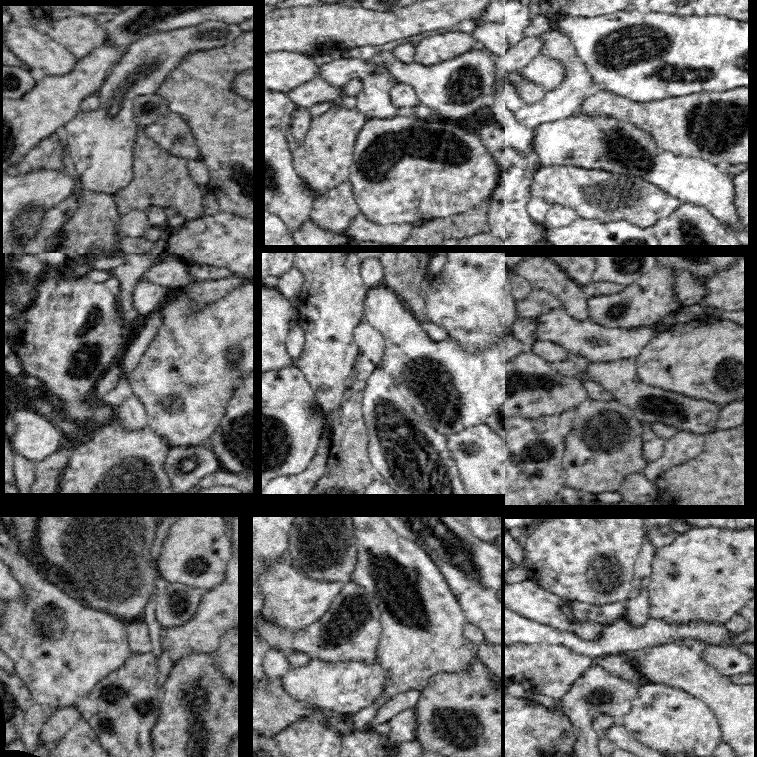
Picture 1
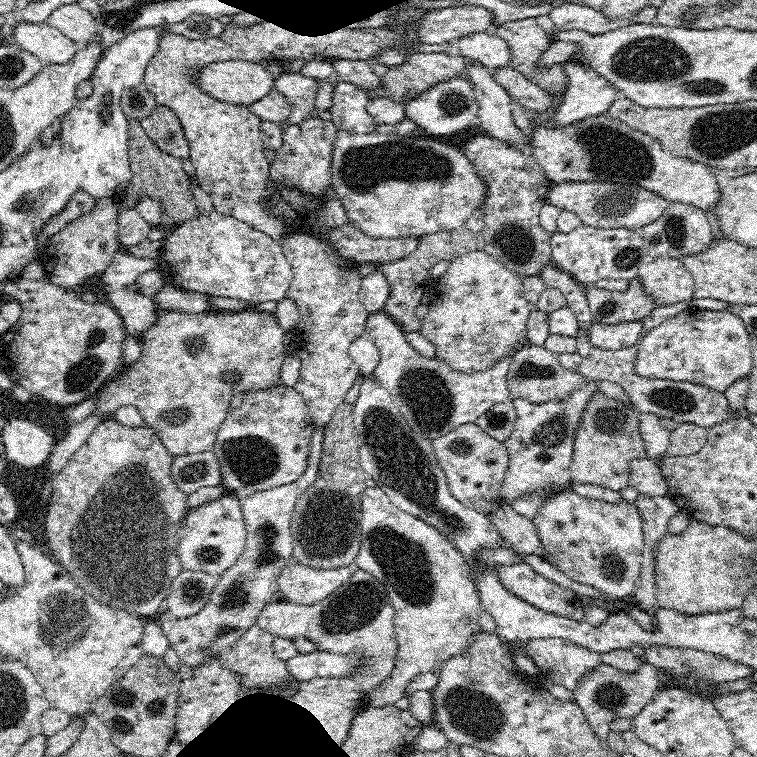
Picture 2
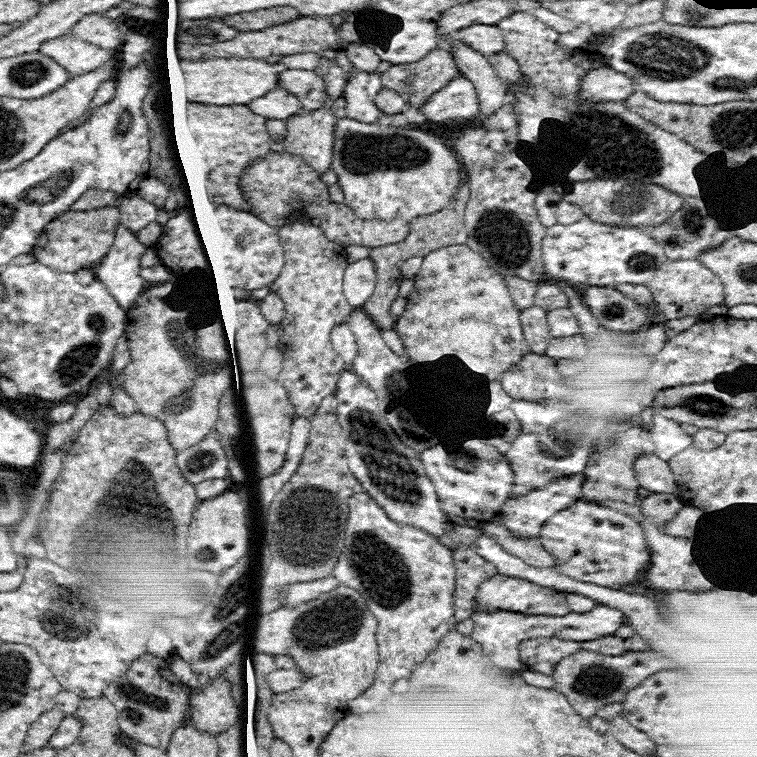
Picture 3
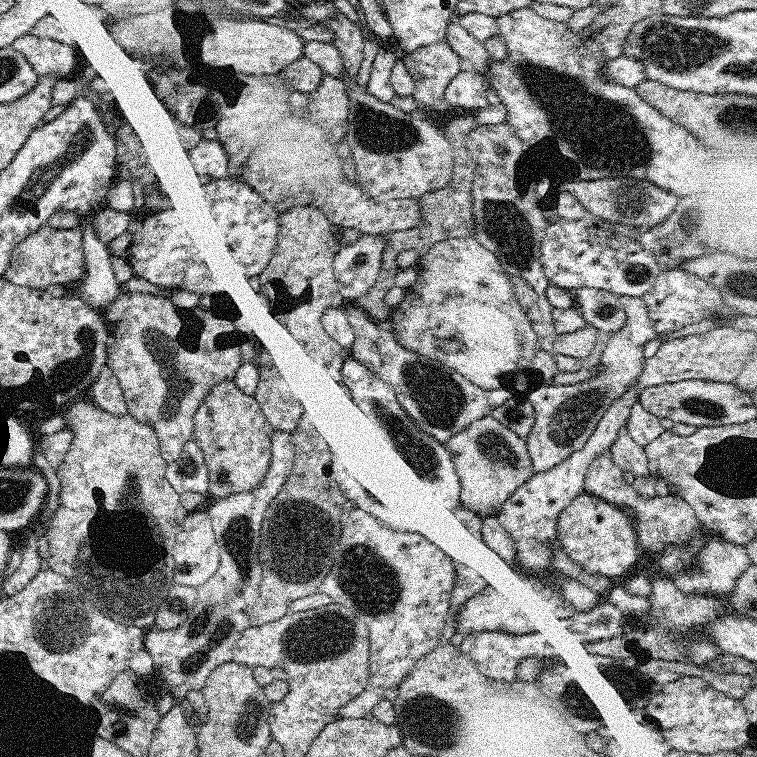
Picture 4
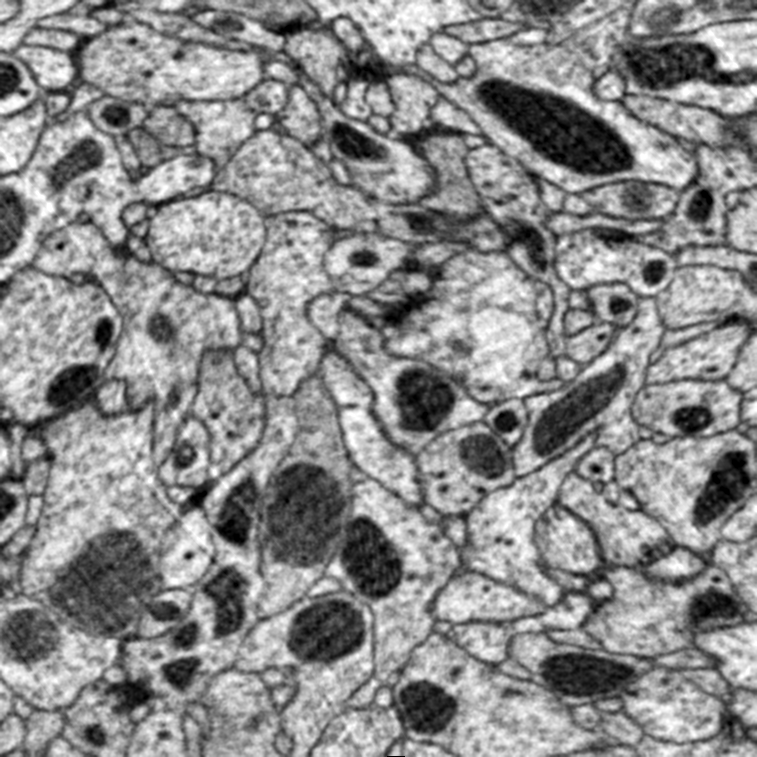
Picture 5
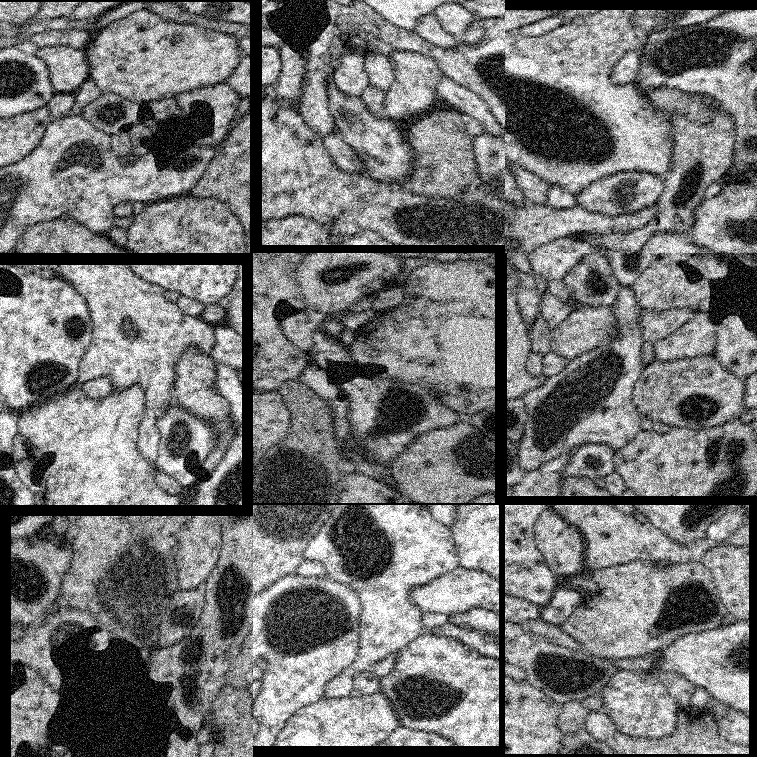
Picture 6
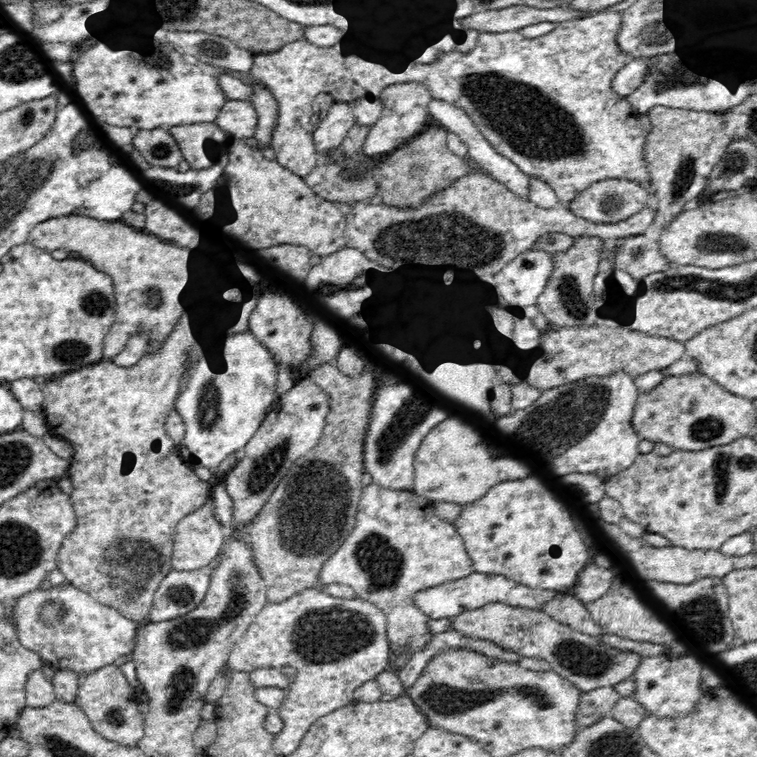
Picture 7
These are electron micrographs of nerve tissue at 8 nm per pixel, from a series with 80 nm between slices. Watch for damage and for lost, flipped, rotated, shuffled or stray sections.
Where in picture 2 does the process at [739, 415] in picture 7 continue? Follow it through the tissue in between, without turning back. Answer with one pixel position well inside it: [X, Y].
[679, 401]

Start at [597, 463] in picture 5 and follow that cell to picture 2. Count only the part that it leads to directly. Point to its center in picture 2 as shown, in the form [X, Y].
[647, 477]

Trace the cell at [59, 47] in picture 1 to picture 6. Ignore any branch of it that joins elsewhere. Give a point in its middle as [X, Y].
[68, 68]

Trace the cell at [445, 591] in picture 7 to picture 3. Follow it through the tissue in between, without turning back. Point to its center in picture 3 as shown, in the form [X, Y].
[502, 593]

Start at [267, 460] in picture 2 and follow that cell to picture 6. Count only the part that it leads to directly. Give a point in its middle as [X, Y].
[195, 391]

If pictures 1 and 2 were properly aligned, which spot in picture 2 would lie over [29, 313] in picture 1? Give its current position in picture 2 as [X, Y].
[29, 336]

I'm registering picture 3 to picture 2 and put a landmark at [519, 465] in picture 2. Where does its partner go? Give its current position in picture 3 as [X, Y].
[523, 478]

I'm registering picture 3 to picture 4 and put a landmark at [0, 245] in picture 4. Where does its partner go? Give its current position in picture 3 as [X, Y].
[24, 228]

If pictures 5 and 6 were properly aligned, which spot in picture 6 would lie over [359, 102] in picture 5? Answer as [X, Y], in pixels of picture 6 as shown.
[360, 72]

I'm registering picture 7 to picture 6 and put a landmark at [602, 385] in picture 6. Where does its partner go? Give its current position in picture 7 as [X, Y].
[591, 413]

